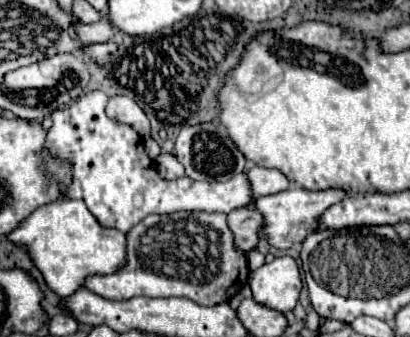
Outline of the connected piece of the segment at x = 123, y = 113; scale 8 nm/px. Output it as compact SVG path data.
M111 97L107 103L107 115L113 121L131 125L143 139L149 137L149 119L141 107L129 97Z

